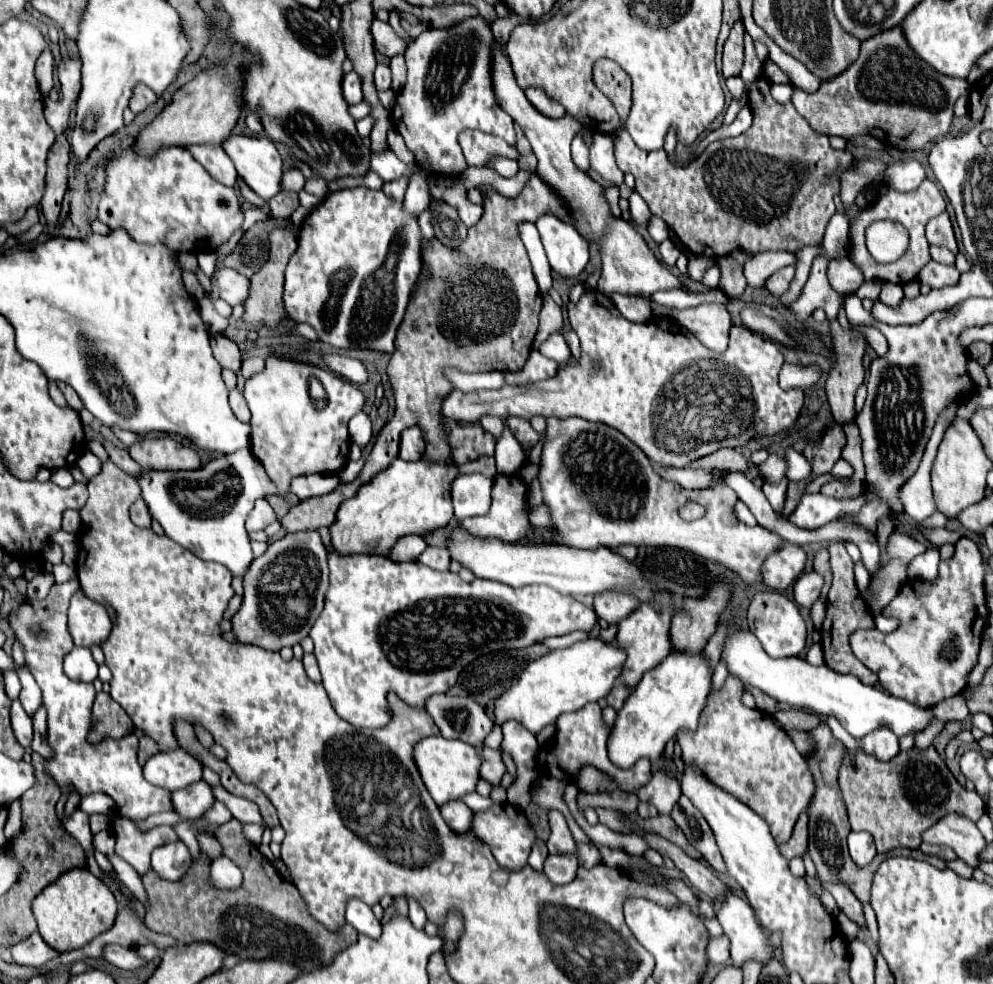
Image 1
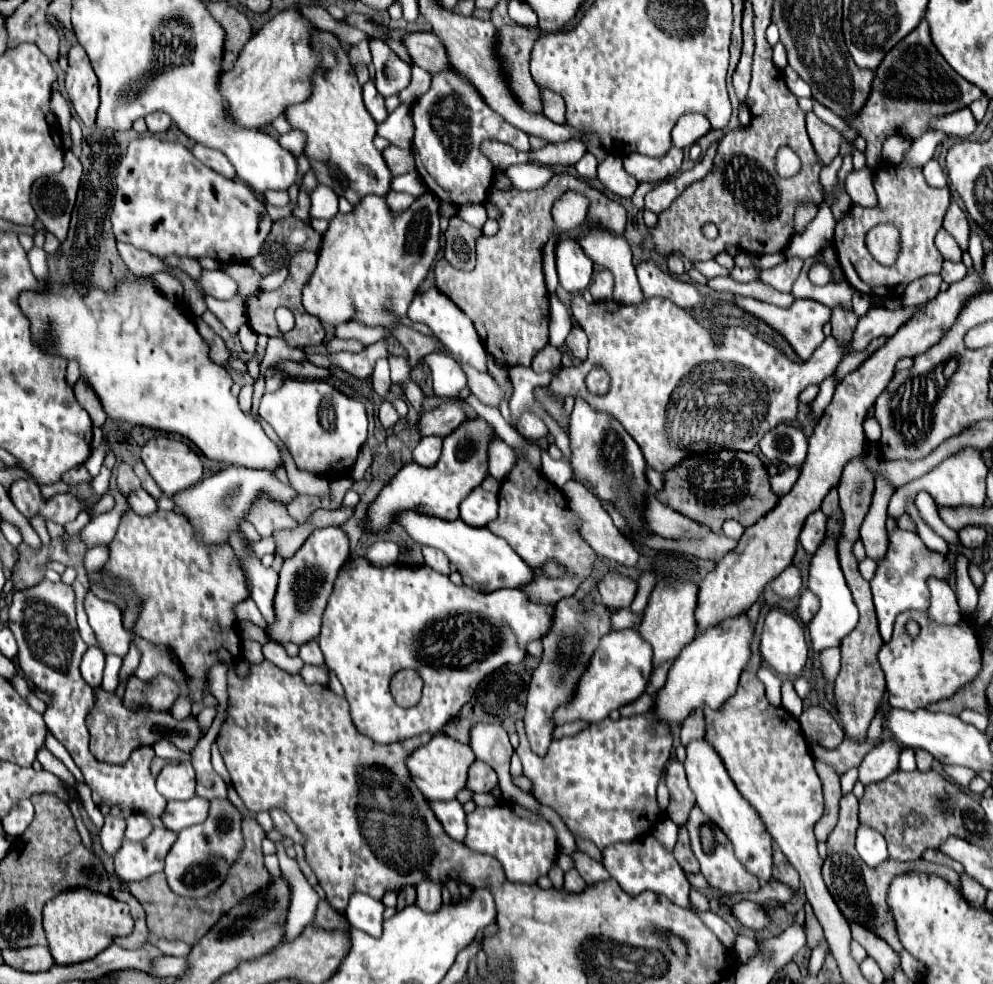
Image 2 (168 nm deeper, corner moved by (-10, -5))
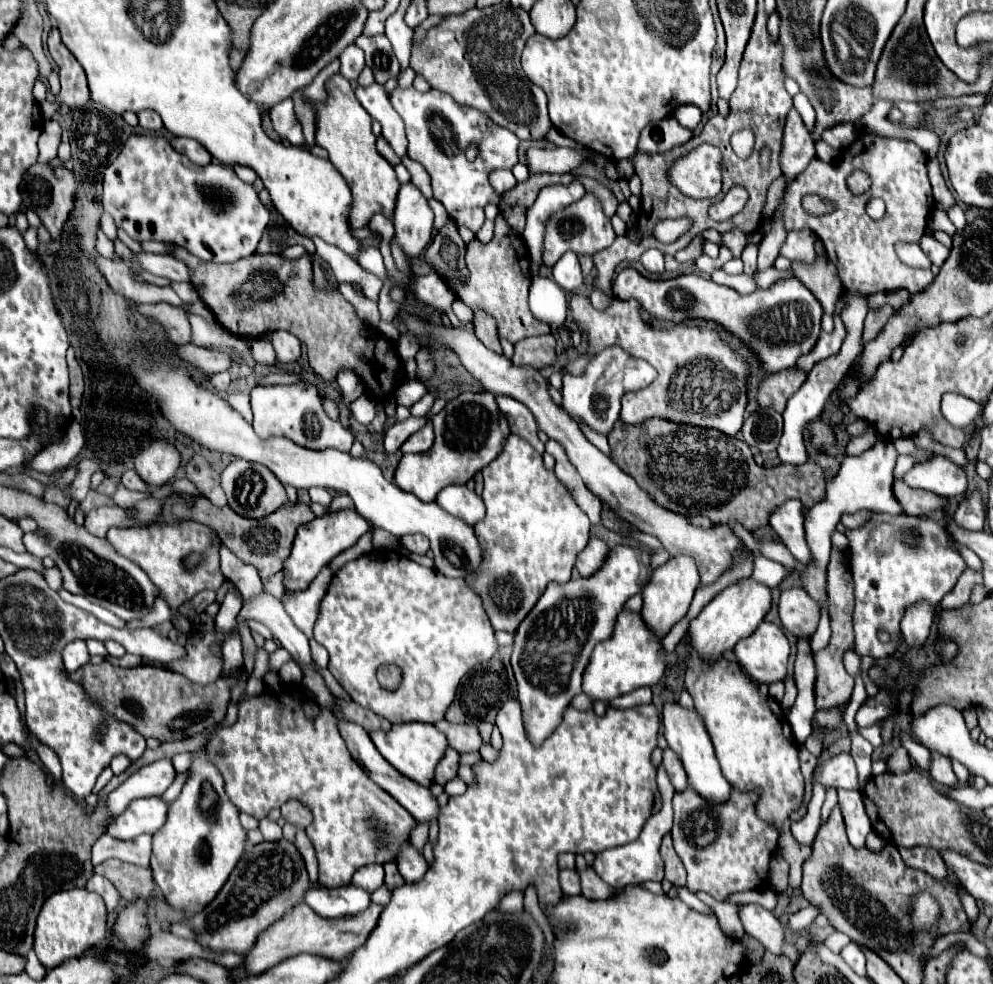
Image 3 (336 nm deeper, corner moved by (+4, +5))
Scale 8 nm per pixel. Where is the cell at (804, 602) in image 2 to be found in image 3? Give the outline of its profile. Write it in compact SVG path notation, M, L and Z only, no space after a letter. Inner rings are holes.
M788 588L782 592L778 614L784 628L794 636L812 634L820 620L820 608L816 608L814 600L810 600L802 588Z

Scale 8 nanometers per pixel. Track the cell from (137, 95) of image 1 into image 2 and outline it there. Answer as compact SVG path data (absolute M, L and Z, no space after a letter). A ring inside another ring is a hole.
M154 112L154 114L148 114L146 116L146 124L148 124L148 130L152 134L158 134L158 132L166 132L172 124L170 116L164 114L164 112Z

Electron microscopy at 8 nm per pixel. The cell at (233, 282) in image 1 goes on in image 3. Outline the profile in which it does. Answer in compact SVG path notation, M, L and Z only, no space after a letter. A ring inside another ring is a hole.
M140 252L138 254L138 264L142 270L148 270L156 276L166 276L174 282L190 282L190 268L170 256L170 254L148 254L148 252Z

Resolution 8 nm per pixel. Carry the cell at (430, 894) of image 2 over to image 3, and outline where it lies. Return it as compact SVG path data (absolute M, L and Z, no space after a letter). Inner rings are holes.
M408 844L400 850L398 870L400 870L402 878L406 880L406 884L414 884L414 882L424 878L424 874L428 872L428 864L426 864L424 856L418 854L412 844Z

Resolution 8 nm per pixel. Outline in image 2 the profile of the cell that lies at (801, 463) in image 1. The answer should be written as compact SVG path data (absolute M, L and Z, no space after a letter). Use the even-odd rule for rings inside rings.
M780 424L772 428L758 442L762 454L770 462L784 462L788 466L800 466L806 460L806 436L792 424Z

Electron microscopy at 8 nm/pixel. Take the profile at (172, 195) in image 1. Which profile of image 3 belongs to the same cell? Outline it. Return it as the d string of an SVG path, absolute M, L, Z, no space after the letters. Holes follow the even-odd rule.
M132 134L116 160L110 162L104 172L102 206L104 212L114 218L116 228L124 230L136 242L172 242L196 254L198 258L212 262L234 262L254 254L256 244L270 218L256 190L250 184L242 182L230 166L216 162L198 166L188 156L176 152L164 136L152 134Z

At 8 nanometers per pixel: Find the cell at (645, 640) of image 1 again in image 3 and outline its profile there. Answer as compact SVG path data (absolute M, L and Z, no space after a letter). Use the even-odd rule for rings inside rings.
M674 556L652 572L650 582L642 590L644 606L640 610L642 620L652 630L652 634L656 634L658 638L664 638L670 632L670 628L688 614L688 608L698 584L700 584L700 576L698 576L696 564L688 556Z

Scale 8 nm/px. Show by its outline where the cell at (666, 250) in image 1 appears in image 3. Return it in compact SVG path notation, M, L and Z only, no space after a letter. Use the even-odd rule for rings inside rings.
M656 248L646 250L646 252L642 254L640 262L644 264L644 268L646 268L648 272L658 272L658 274L664 272L664 254L658 252Z

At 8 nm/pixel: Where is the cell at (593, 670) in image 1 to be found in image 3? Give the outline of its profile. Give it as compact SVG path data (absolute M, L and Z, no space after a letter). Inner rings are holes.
M622 610L614 624L614 632L608 640L602 640L594 646L590 662L582 676L582 692L592 700L610 702L616 696L628 694L640 686L652 686L660 680L664 672L662 644L656 638L636 612Z

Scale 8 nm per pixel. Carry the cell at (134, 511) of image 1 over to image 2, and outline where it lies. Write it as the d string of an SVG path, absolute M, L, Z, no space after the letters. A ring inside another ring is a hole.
M142 488L140 490L134 490L132 494L128 494L128 504L132 506L132 510L136 512L136 514L140 514L140 516L146 516L146 514L152 514L154 510L156 510L156 500L148 494L148 492L144 492Z

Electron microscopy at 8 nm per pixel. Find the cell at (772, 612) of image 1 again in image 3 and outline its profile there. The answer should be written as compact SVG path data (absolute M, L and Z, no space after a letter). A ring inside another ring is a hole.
M764 620L748 638L736 644L734 654L748 676L772 684L786 676L790 644L780 626Z

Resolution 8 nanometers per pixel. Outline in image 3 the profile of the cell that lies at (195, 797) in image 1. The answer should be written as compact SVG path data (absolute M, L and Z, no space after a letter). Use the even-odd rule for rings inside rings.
M158 796L132 800L130 806L124 810L124 814L118 816L114 824L108 828L108 834L120 840L122 838L132 840L134 836L140 836L144 832L154 834L166 824L168 810L170 810L170 802Z

